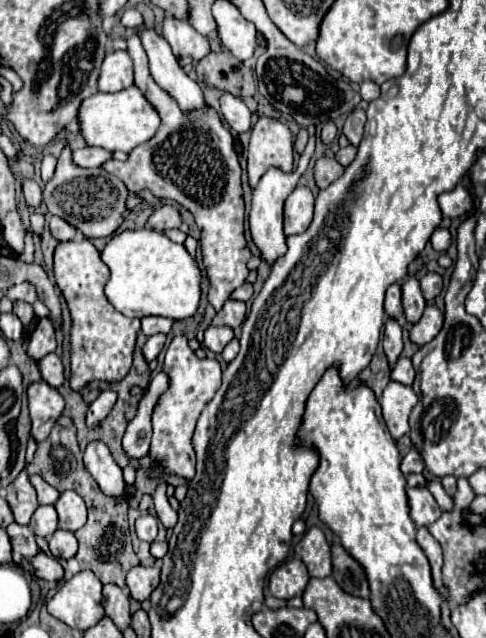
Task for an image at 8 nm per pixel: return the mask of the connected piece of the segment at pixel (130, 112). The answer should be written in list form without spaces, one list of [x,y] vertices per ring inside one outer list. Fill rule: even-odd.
[[[134,84],[130,88],[124,88],[116,94],[96,92],[94,96],[86,98],[78,110],[80,114],[80,128],[82,136],[90,146],[100,146],[106,150],[122,150],[132,152],[132,148],[148,142],[156,130],[160,128],[160,116],[152,104],[144,98],[140,88]]]

